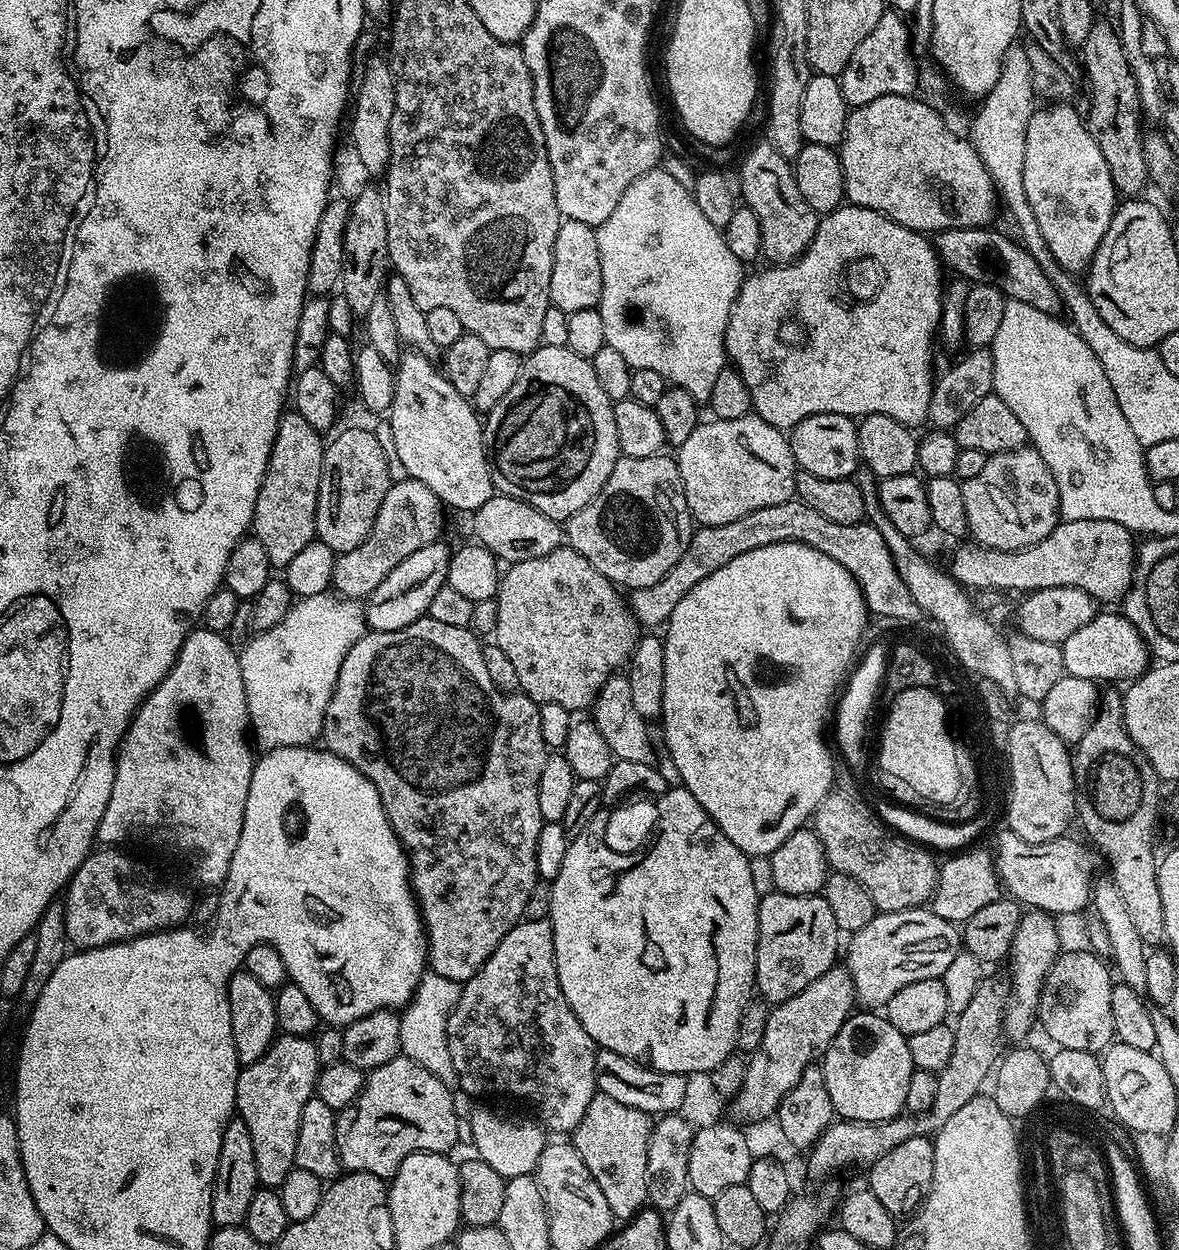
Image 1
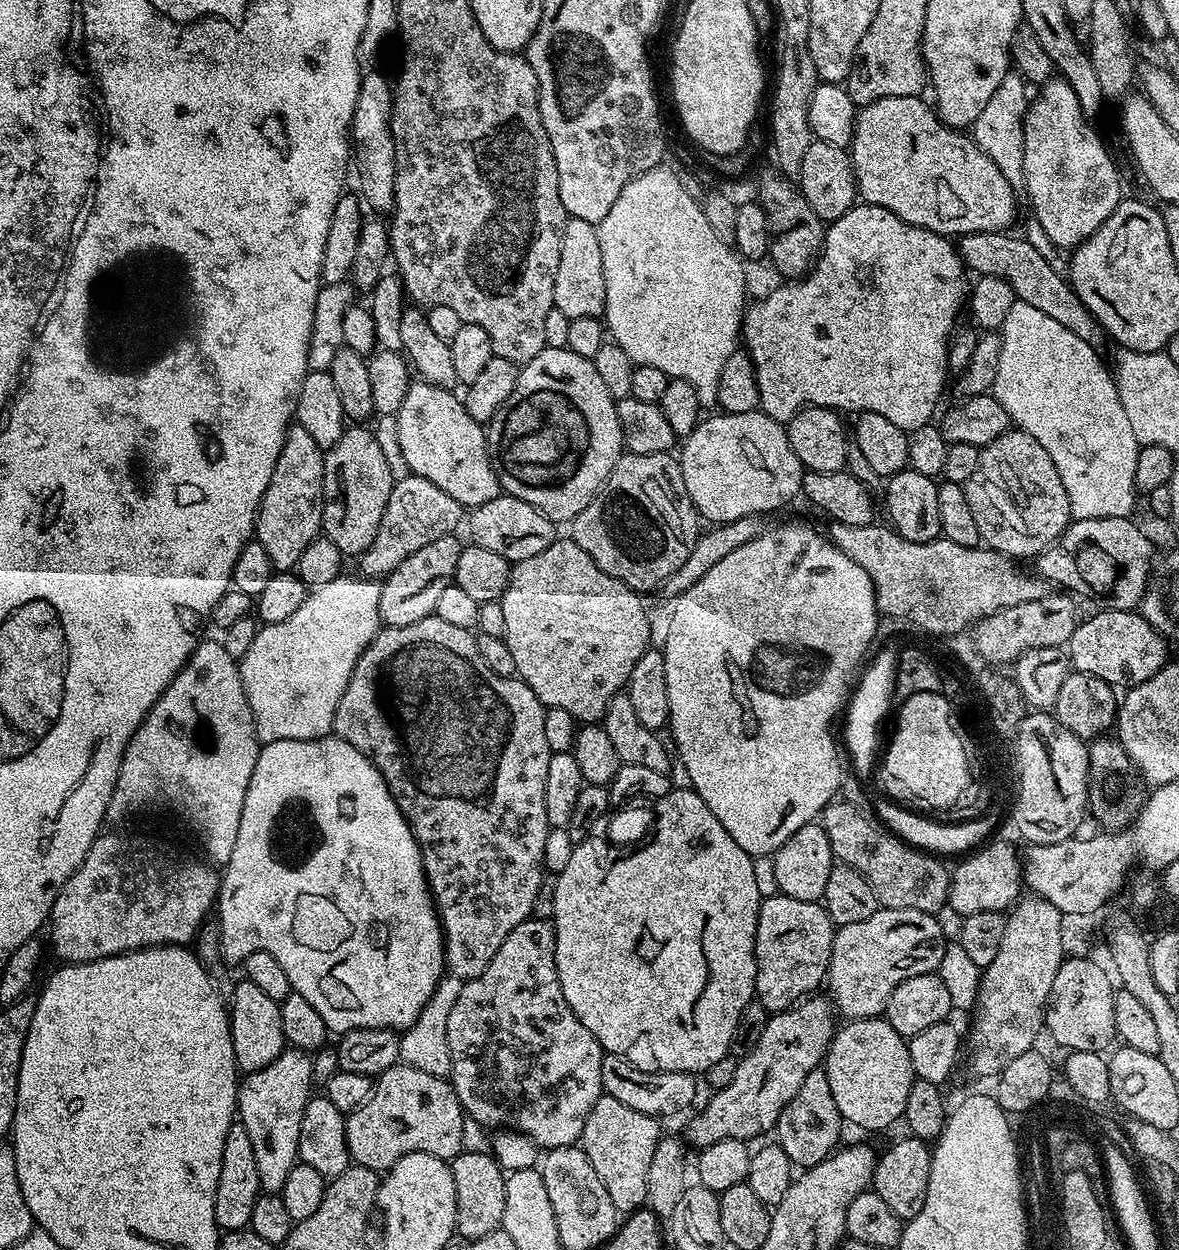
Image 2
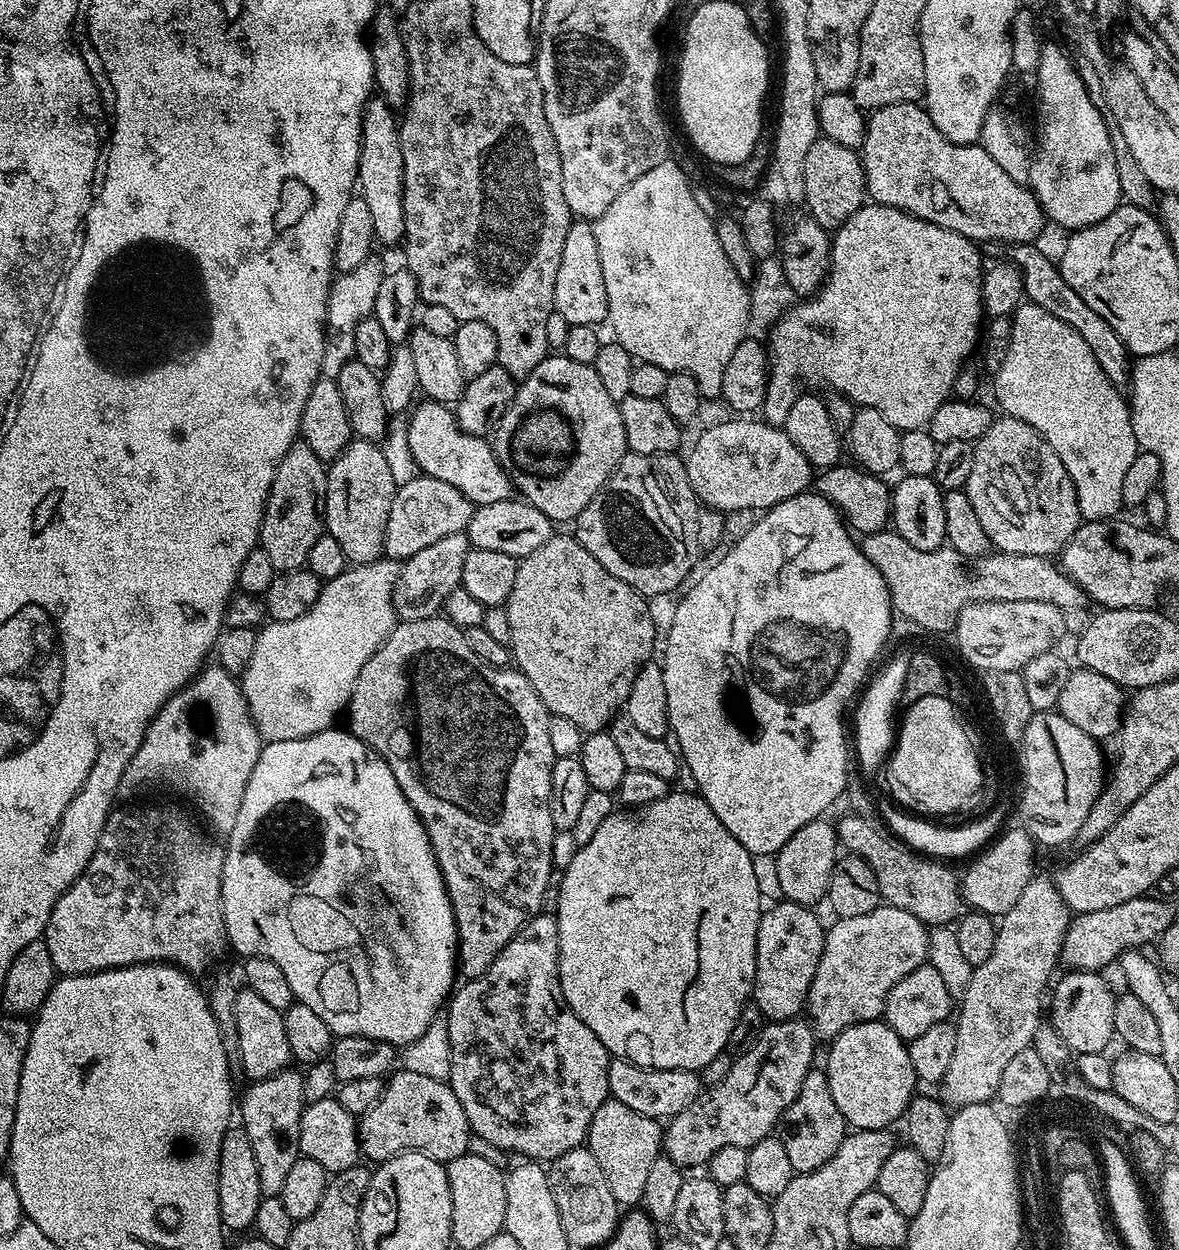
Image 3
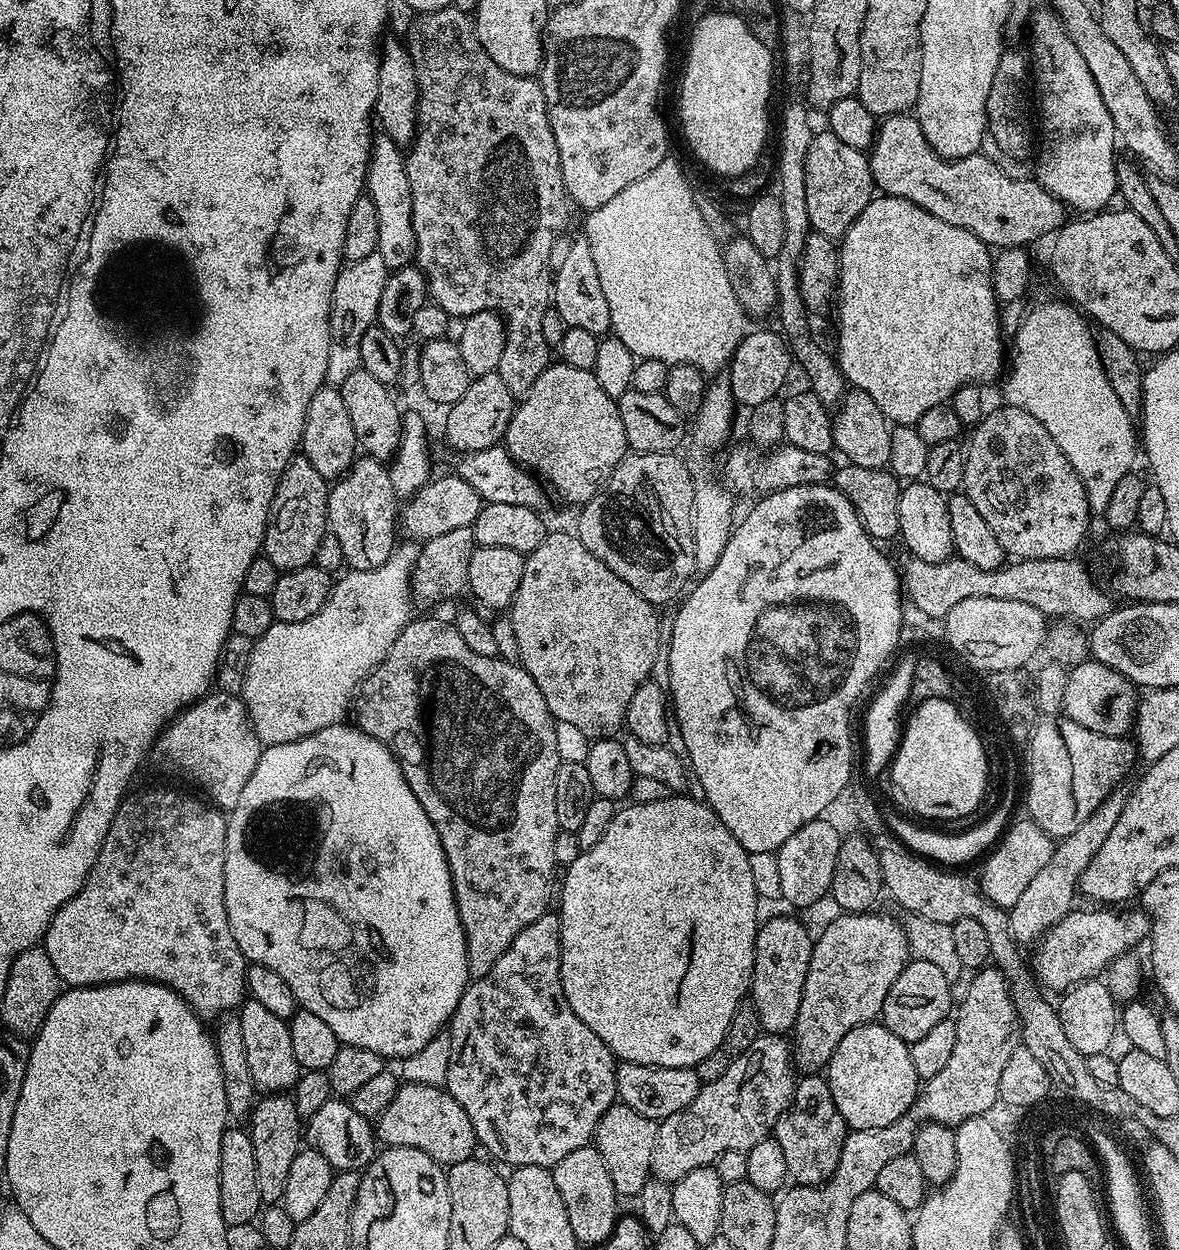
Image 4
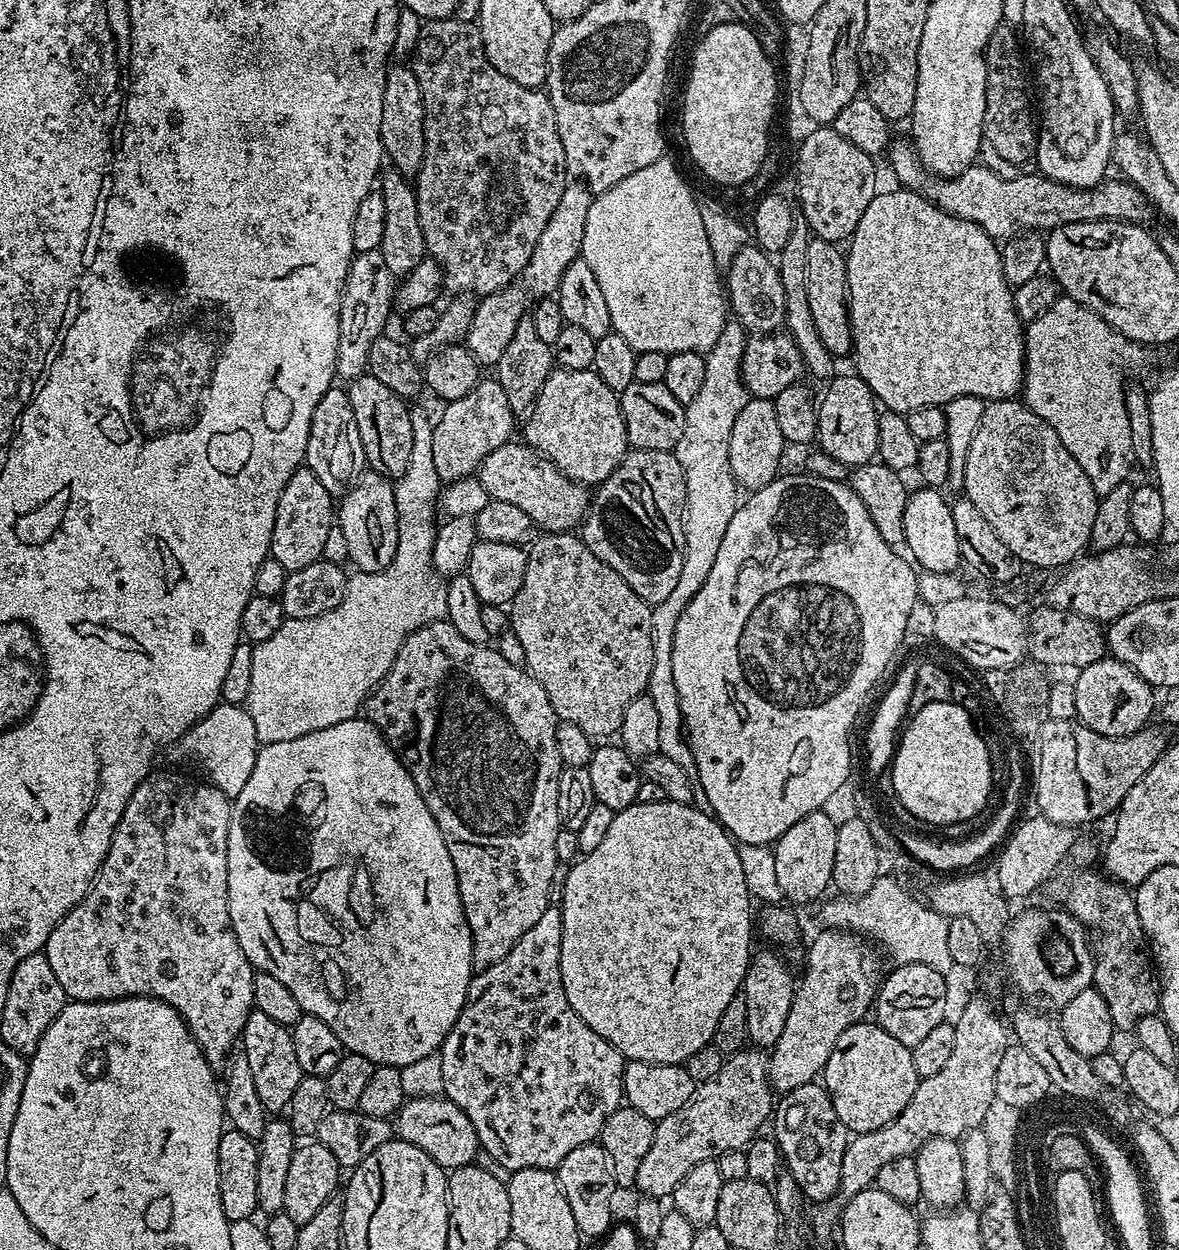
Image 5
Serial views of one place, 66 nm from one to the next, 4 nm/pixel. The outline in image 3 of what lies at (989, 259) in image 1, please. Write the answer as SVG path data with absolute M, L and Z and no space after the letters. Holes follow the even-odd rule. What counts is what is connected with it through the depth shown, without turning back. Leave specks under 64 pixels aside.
M1037 243L1017 244L1011 249L1011 261L1016 265L1023 275L1025 295L1029 303L1042 306L1047 313L1053 314L1062 322L1077 330L1081 334L1082 340L1090 346L1094 358L1097 359L1098 366L1106 374L1113 391L1124 392L1131 385L1131 365L1132 356L1128 348L1114 333L1110 324L1106 322L1100 314L1096 314L1082 301L1077 293L1070 286L1066 285L1066 280L1062 278L1059 265L1042 250Z

